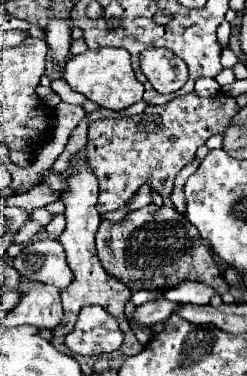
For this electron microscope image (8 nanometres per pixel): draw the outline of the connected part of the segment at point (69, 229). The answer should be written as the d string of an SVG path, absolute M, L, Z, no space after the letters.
M80 148L78 152L74 152L74 154L70 156L70 172L68 172L68 176L66 176L64 180L66 180L66 190L62 192L60 200L62 200L64 206L66 206L66 212L64 212L64 214L66 214L66 230L62 232L62 236L60 236L58 240L60 240L60 244L62 244L64 250L66 250L66 260L68 260L68 266L72 268L72 272L74 272L74 280L72 280L72 284L70 284L68 288L62 290L62 306L64 306L64 322L66 322L66 324L58 324L56 328L51 330L52 340L50 340L50 342L52 342L52 346L56 346L60 352L70 352L70 350L66 350L66 346L62 344L62 334L74 326L76 316L78 316L78 312L80 312L82 306L86 306L86 304L98 304L98 306L102 306L112 318L118 320L118 324L122 326L122 334L124 334L124 342L122 342L120 350L114 352L110 358L138 354L144 346L136 340L136 336L134 336L134 332L130 330L128 320L126 320L126 316L124 316L124 304L130 300L130 294L132 294L132 292L130 292L122 282L118 282L116 278L110 278L110 276L104 272L104 268L102 268L102 264L100 264L100 260L98 260L98 256L96 256L94 234L96 234L98 224L100 224L100 214L98 214L98 210L96 210L96 202L98 202L98 180L96 180L96 174L92 172L92 168L90 168L90 164L88 164L88 160L86 160L86 150L84 150L84 148Z

